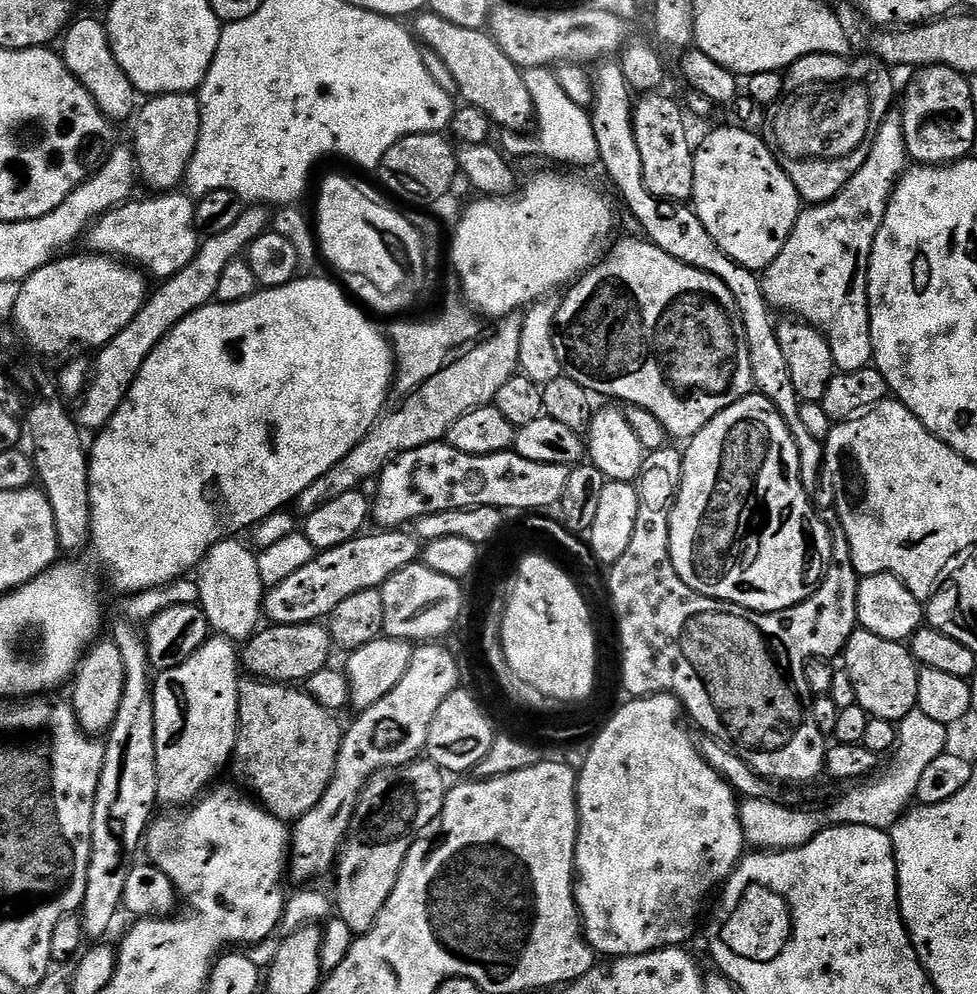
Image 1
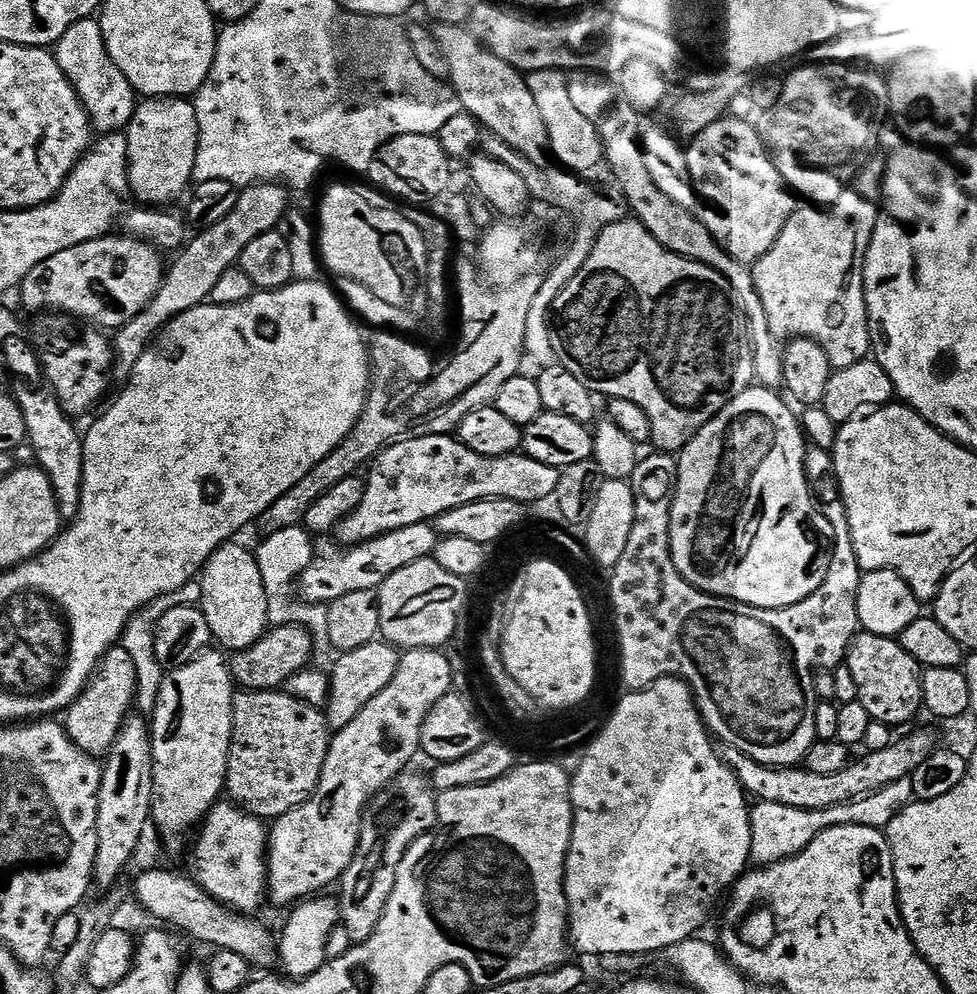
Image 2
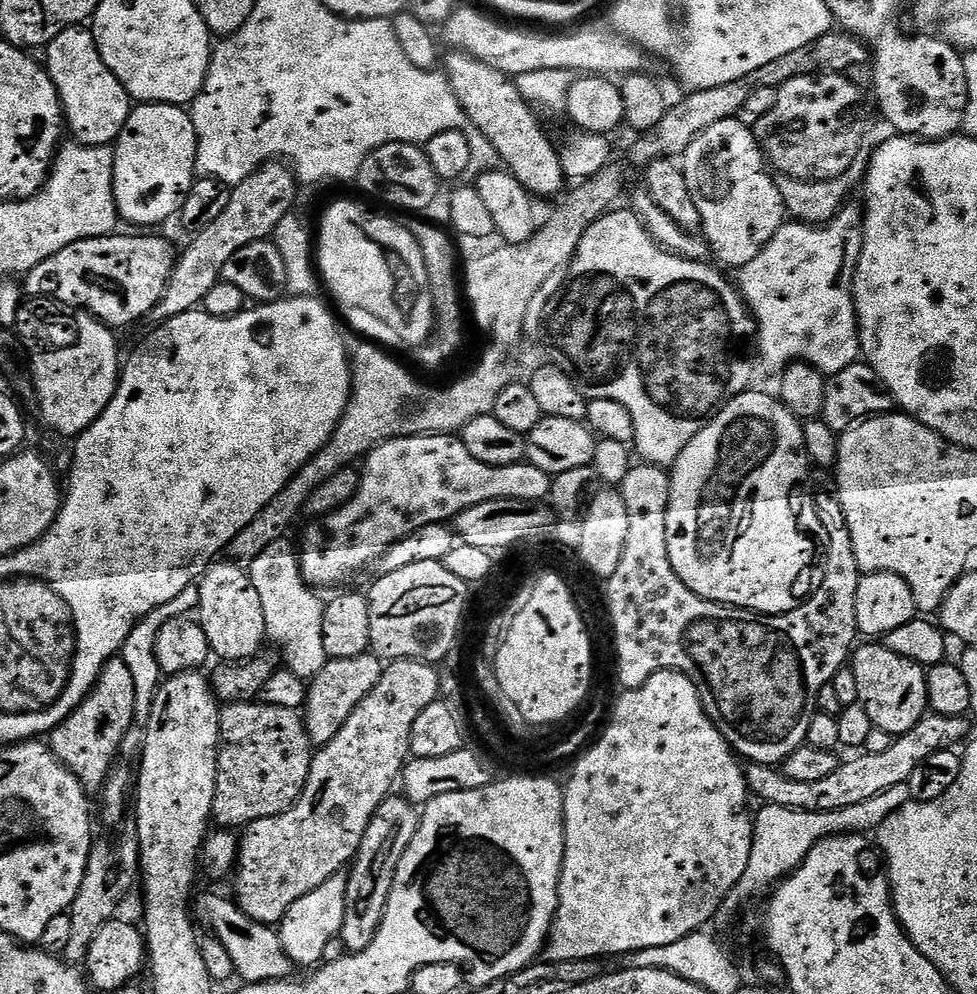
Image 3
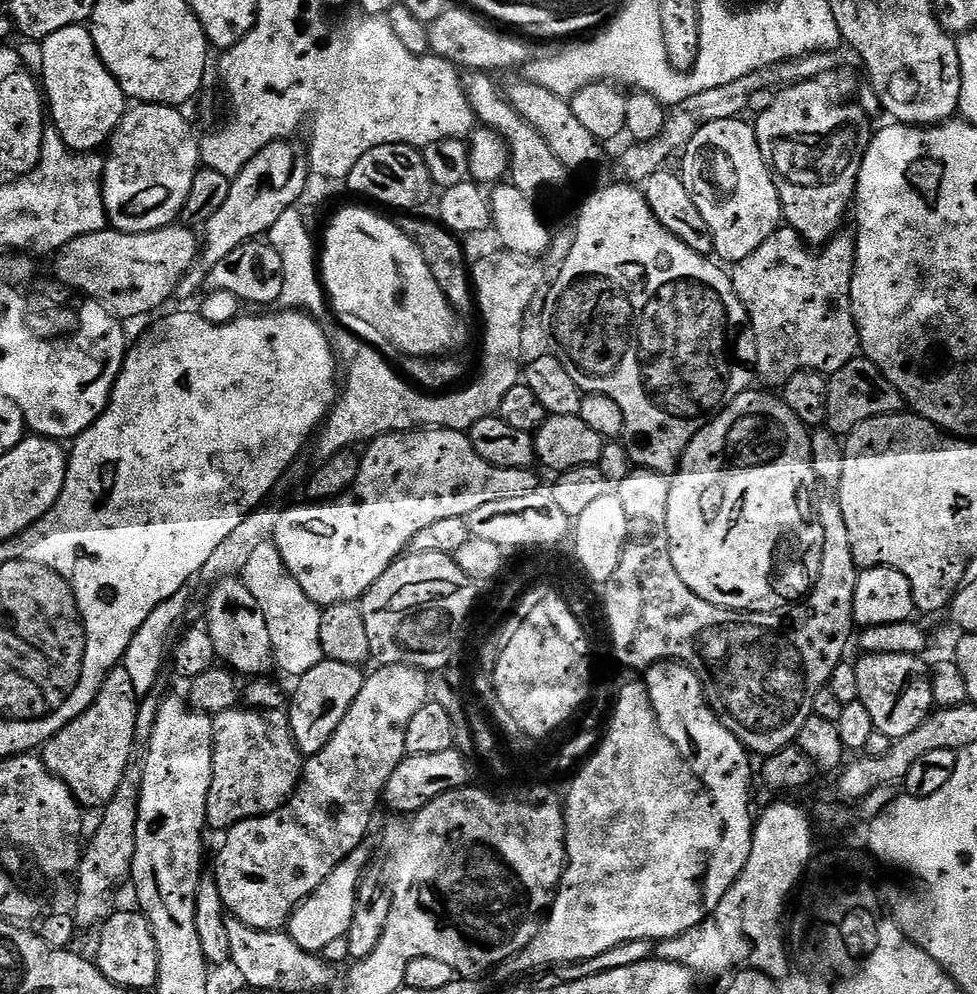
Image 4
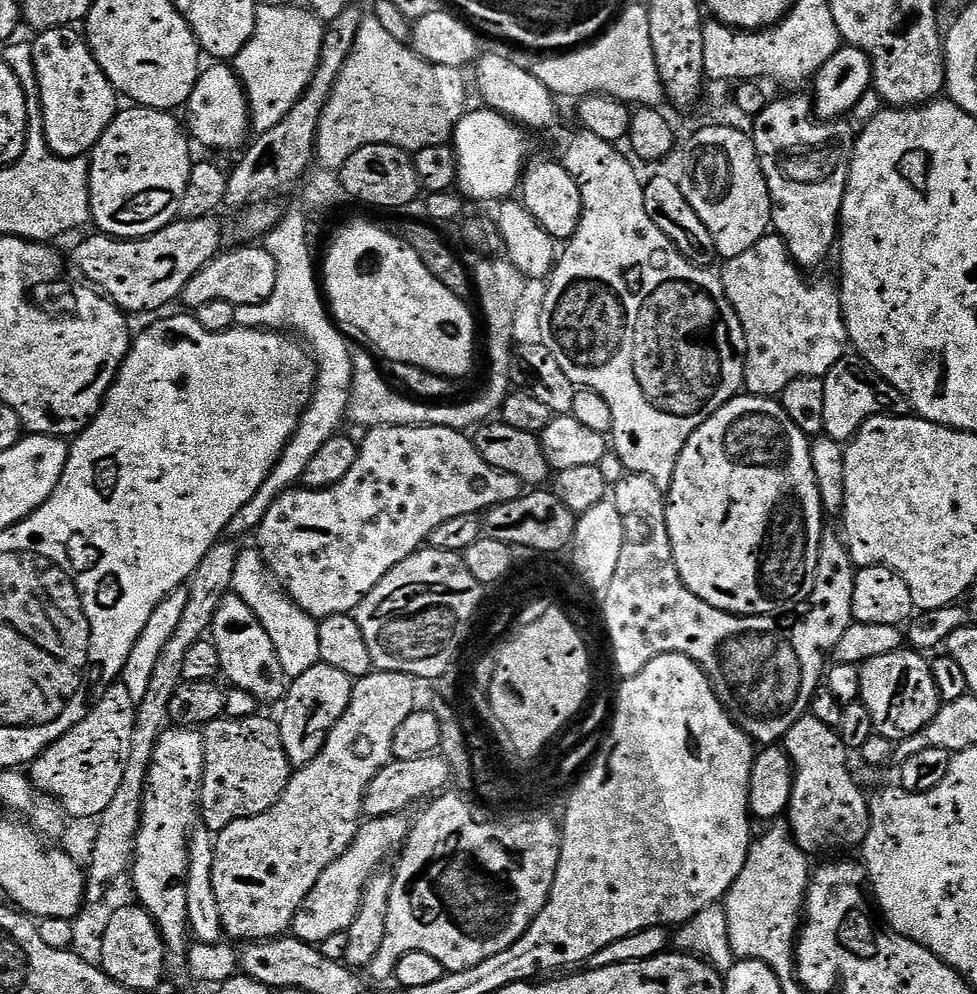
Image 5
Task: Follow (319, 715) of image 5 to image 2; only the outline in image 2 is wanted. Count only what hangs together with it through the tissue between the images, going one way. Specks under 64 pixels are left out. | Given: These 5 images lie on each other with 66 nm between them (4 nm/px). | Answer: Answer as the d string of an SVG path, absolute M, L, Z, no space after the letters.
M375 640L358 650L339 653L335 657L328 677L328 703L326 717L329 729L339 730L354 722L370 698L377 697L390 684L400 665L399 651L384 640Z

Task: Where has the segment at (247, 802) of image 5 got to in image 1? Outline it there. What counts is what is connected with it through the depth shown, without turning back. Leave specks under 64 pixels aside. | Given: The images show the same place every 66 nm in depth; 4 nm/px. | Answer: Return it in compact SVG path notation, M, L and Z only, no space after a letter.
M241 679L238 686L238 730L230 761L231 771L236 771L237 778L241 780L239 783L267 812L285 822L299 820L302 814L318 804L318 798L326 792L336 769L342 739L342 724L340 728L336 716L333 709L319 704L303 687L275 680Z

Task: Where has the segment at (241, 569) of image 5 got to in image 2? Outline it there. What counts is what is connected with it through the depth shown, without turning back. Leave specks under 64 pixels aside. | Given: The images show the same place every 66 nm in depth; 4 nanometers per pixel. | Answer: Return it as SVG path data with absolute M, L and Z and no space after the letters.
M303 526L278 530L261 539L260 549L254 555L258 570L262 570L262 586L266 586L268 595L268 618L273 625L298 624L312 633L312 664L321 670L331 669L334 663L334 649L330 642L330 622L328 610L322 604L305 604L294 597L294 585L300 575L314 559L312 552L313 537Z

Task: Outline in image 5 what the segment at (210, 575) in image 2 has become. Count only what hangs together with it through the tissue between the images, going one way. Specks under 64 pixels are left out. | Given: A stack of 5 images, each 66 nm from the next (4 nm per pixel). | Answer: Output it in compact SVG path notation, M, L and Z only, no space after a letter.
M228 594L220 601L218 610L212 619L210 639L213 646L218 650L218 662L223 679L228 679L227 683L231 687L241 688L261 705L272 704L275 700L276 703L283 701L285 691L290 683L289 677L284 674L282 662L274 650L274 642L270 642L270 634L266 634L262 622L258 622L254 612L250 610L250 606L246 606L246 602L242 598Z

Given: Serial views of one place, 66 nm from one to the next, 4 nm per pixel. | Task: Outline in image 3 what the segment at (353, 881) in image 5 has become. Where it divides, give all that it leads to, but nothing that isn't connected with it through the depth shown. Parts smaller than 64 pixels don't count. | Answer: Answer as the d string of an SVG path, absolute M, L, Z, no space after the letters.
M347 875L331 876L329 880L322 882L322 886L318 886L318 890L310 890L306 898L298 898L298 902L294 902L290 910L286 910L286 914L279 922L278 931L282 946L293 965L316 966L323 961L326 945L331 940L337 939L342 930L342 922L346 914L347 885Z

